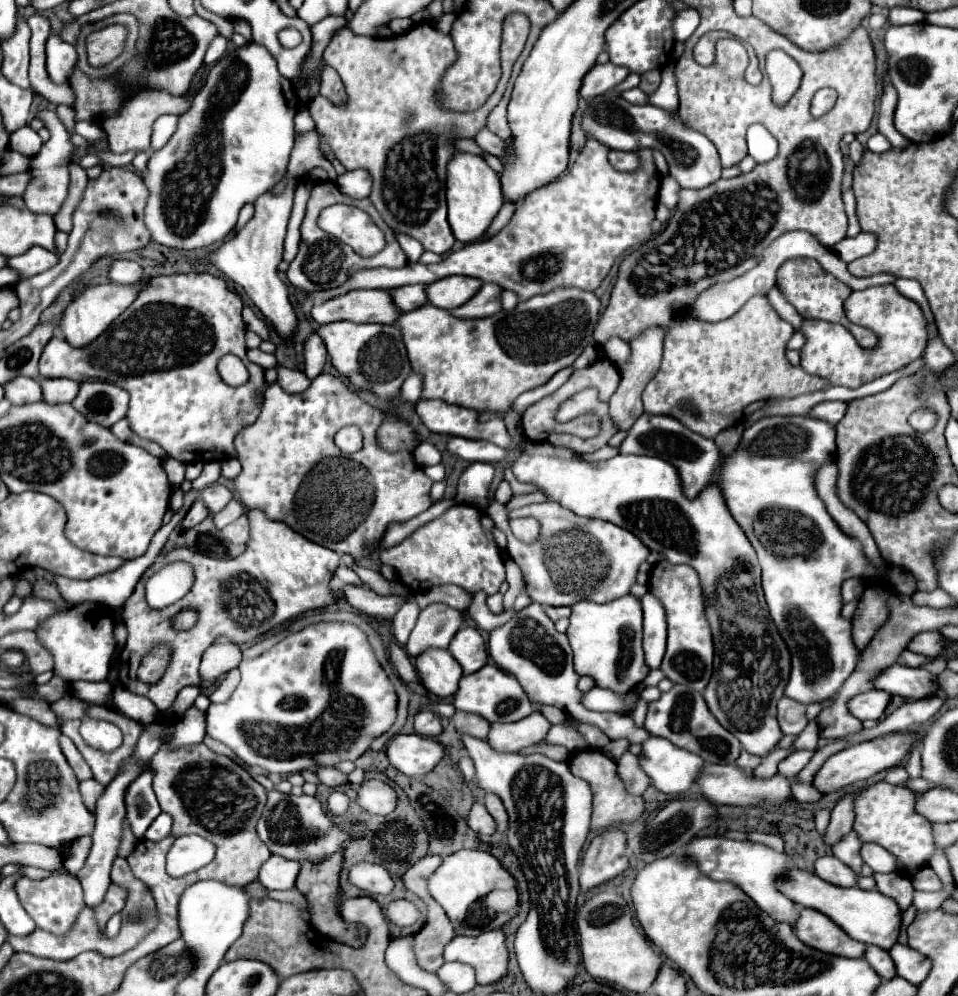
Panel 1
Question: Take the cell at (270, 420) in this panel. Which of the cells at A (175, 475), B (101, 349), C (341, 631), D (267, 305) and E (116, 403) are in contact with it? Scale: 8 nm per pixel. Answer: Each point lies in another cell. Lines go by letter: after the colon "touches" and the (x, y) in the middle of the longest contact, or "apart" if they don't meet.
A: apart
B: touches (244, 428)
C: apart
D: apart
E: apart

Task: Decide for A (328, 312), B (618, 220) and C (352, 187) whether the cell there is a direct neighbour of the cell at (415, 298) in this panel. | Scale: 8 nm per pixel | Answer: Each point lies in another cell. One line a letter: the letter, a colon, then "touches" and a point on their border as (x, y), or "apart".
A: touches (393, 302)
B: touches (407, 284)
C: apart

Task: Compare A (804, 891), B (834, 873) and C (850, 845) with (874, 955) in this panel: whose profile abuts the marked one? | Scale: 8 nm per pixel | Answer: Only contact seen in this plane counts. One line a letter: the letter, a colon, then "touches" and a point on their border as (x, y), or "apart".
A: touches (877, 946)
B: apart
C: apart

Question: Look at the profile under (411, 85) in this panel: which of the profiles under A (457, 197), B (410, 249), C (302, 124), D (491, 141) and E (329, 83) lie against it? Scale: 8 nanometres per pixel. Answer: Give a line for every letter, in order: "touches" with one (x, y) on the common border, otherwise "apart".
A: touches (445, 198)
B: touches (413, 238)
C: touches (310, 116)
D: touches (478, 130)
E: touches (343, 86)

